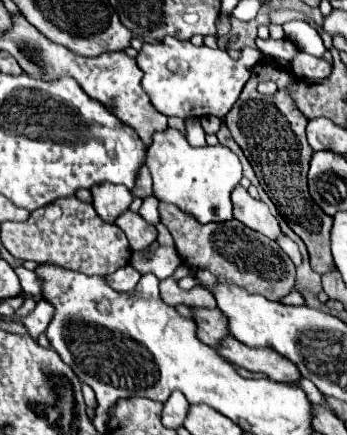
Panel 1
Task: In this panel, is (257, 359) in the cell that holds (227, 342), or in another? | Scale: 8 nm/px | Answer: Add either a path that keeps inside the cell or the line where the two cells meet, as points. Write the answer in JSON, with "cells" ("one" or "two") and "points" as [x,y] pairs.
{"cells":"one","points":[[242,353]]}

